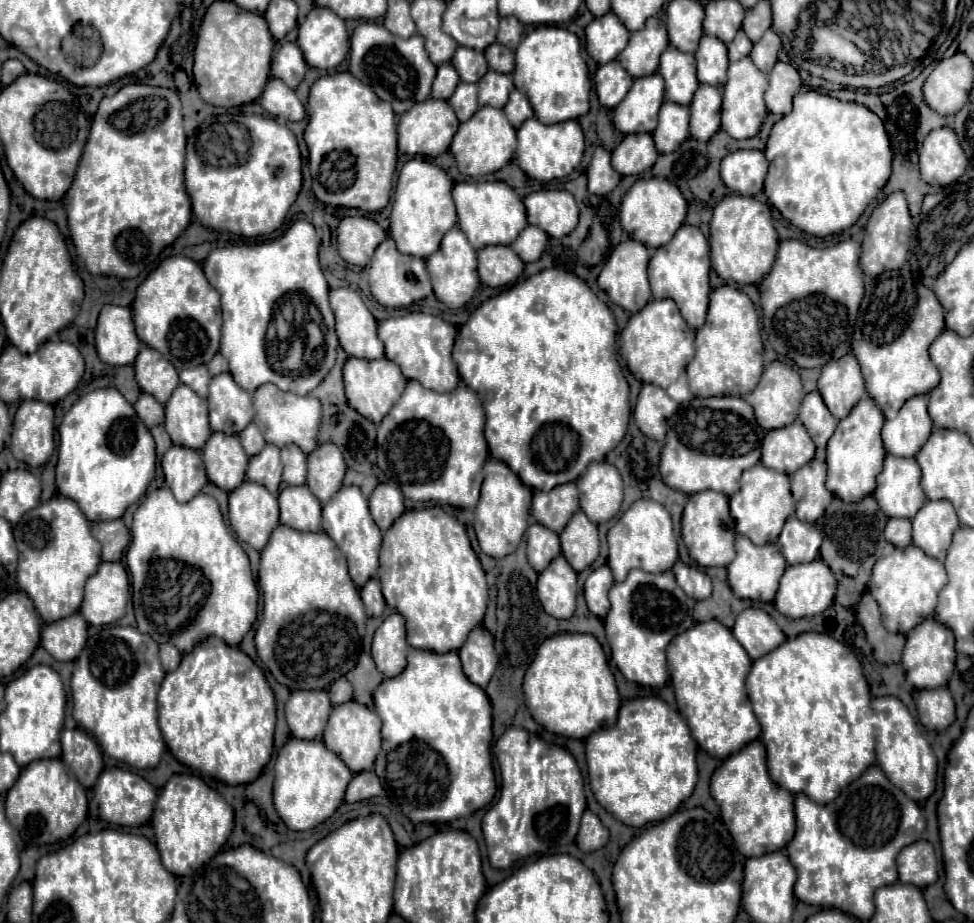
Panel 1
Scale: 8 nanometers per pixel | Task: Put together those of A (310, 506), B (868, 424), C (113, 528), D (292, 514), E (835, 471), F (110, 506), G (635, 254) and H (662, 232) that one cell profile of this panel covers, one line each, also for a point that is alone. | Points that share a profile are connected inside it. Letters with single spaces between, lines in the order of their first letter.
A D
B E
C
F
G
H

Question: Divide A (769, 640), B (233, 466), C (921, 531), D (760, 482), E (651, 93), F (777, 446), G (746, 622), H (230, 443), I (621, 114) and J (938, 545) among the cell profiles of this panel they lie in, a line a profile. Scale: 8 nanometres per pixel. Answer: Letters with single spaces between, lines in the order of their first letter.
A G
B H
C J
D
E I
F

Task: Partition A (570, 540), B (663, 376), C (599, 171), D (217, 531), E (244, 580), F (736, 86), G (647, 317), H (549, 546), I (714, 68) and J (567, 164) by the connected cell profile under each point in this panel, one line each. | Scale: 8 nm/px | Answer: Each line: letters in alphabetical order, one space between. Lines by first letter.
A
B G
C
D E
F
H
I
J

